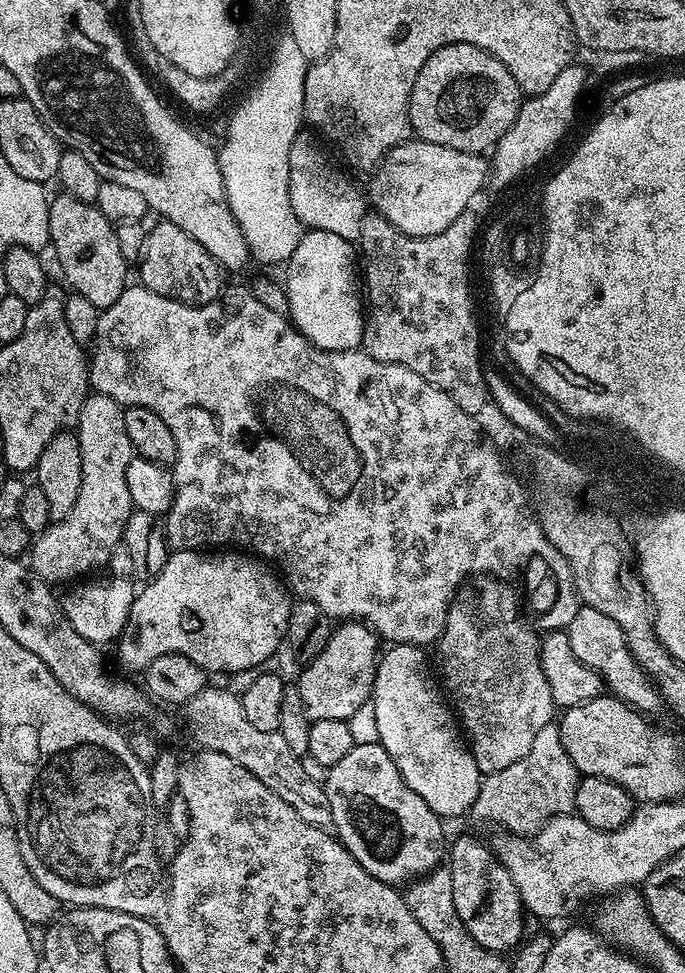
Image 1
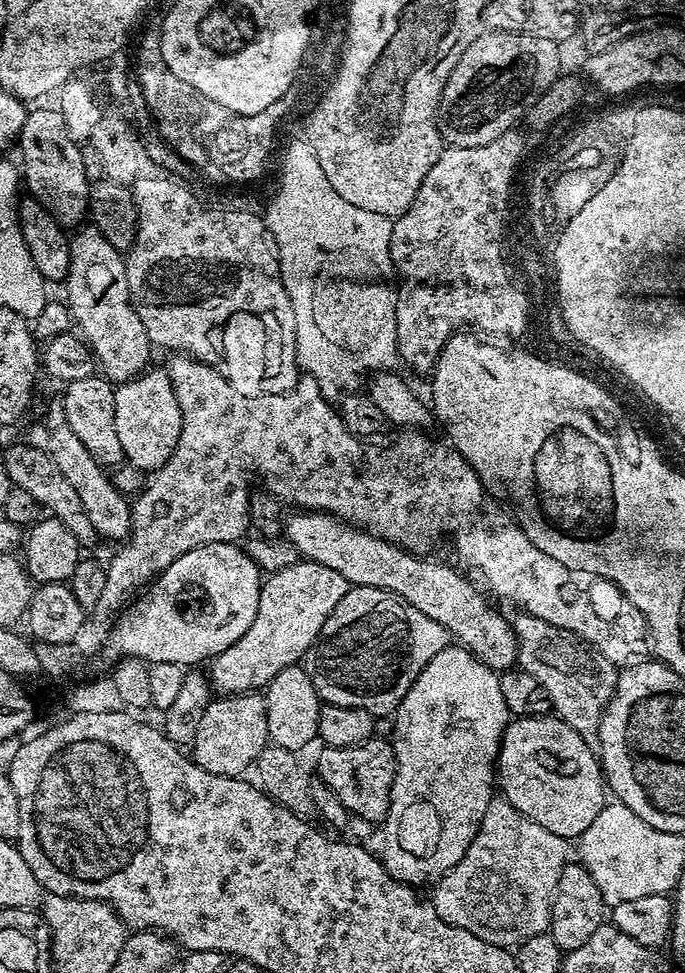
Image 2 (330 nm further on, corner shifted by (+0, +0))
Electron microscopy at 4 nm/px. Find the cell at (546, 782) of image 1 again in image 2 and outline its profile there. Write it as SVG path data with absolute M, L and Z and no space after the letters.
M493 798L490 806L486 806L486 814L482 814L482 822L478 834L474 834L474 842L470 842L466 854L459 862L442 879L436 881L436 893L430 896L430 903L442 922L455 928L470 930L470 934L482 938L482 942L516 950L528 939L548 932L554 890L565 864L570 860L568 844L569 841L554 834L554 830L546 830L546 826L538 826L538 822L514 810L508 800Z

